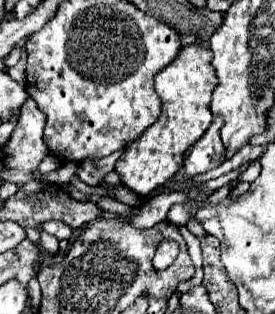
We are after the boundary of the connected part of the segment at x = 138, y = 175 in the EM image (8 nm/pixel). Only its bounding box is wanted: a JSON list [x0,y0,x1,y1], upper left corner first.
[115,45,215,195]

